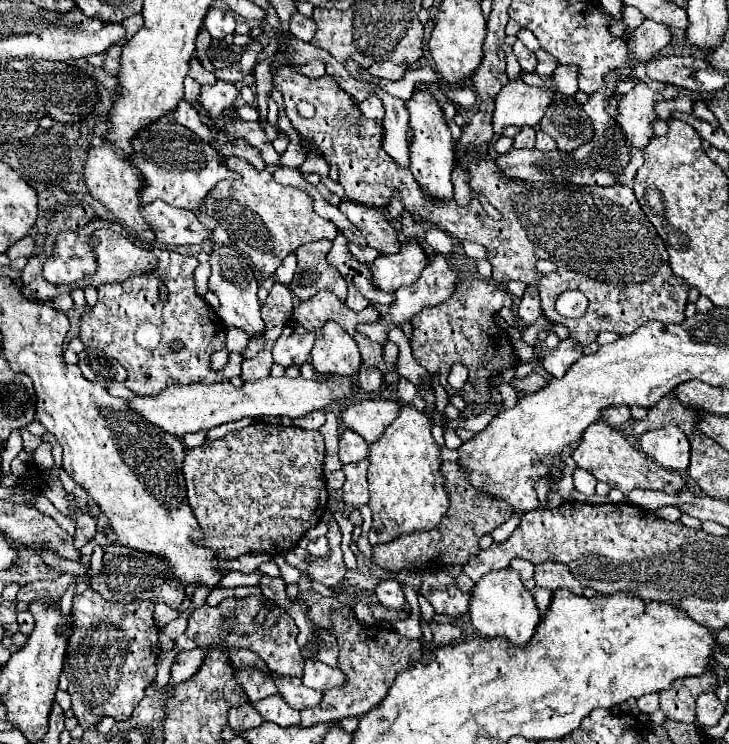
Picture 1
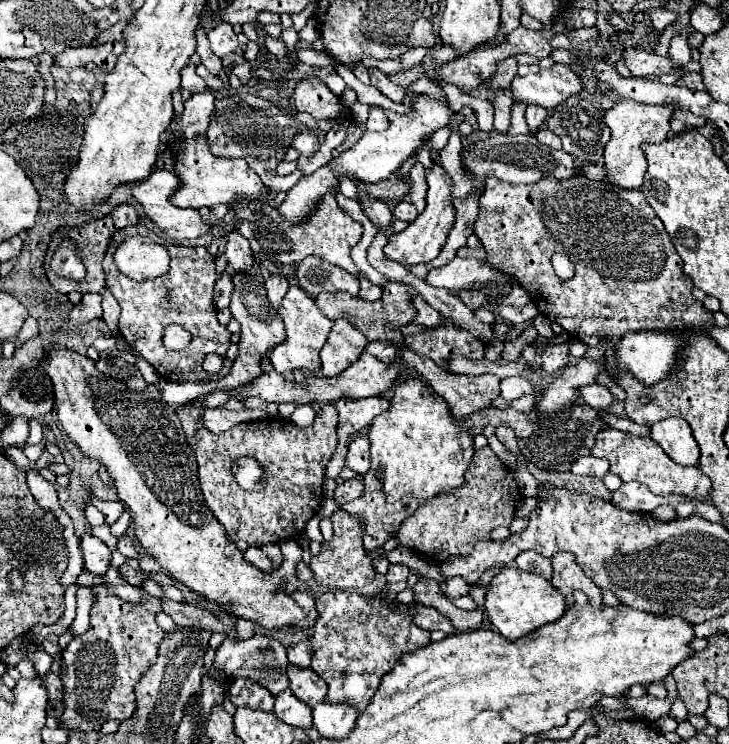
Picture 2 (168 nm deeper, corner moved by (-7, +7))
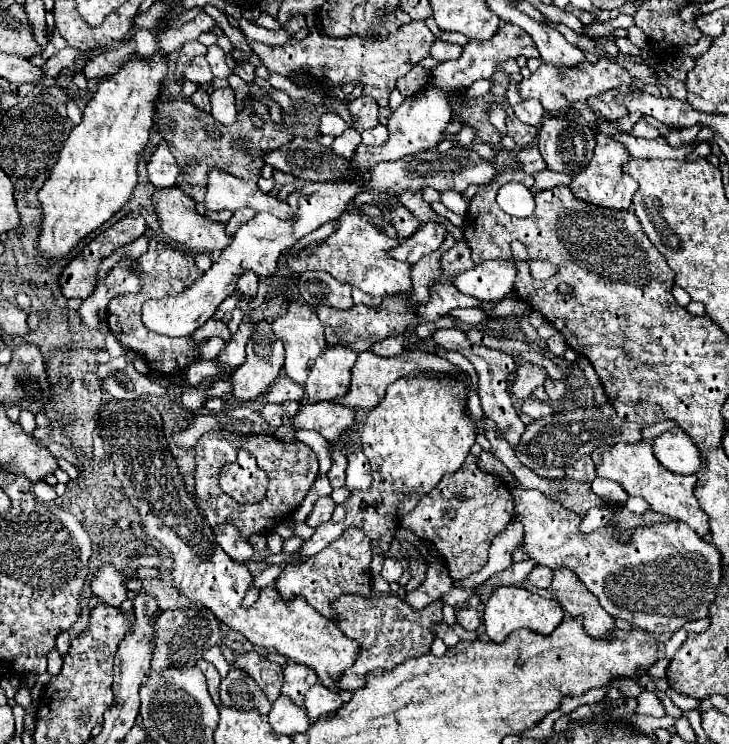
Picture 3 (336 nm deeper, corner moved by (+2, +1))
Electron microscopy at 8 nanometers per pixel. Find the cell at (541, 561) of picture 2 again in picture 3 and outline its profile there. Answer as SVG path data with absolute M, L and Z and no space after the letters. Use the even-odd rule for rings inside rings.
M535 565L527 579L531 581L531 585L535 585L535 587L539 587L539 589L547 589L547 587L551 585L553 571L551 571L549 567L545 567L545 565Z

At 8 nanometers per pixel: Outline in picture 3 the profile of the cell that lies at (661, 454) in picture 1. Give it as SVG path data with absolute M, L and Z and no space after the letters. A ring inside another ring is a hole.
M673 427L655 437L653 451L659 463L673 473L695 473L701 465L701 457L695 443L679 427Z

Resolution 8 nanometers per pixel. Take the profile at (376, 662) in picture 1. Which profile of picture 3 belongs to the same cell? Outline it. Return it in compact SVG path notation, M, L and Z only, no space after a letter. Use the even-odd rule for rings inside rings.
M343 595L333 603L333 621L335 625L351 639L359 643L359 655L355 665L343 671L337 679L337 691L349 699L351 693L365 685L365 675L373 669L393 669L395 665L421 657L429 653L431 641L435 639L431 633L431 623L441 621L441 601L433 601L425 609L407 607L403 599L397 595L375 595L375 597L357 597L357 595Z

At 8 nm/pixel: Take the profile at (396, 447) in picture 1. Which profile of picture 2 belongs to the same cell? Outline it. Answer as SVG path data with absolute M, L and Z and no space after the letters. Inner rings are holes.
M408 377L396 385L394 397L390 399L390 409L374 417L368 429L368 439L372 467L364 475L362 497L358 497L352 503L340 505L340 509L344 513L350 513L350 517L356 517L364 525L366 549L374 551L376 547L384 545L390 537L396 537L400 525L422 505L422 501L462 485L464 471L468 469L470 459L474 455L474 437L468 429L458 427L454 423L454 419L450 417L448 403L440 395L436 395L430 389L430 385L426 385L420 377Z

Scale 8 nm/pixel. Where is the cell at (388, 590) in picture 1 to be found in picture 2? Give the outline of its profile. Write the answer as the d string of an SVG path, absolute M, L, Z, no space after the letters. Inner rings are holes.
M390 565L388 567L388 573L386 573L386 579L388 583L398 583L398 581L406 581L408 579L408 567L406 565Z

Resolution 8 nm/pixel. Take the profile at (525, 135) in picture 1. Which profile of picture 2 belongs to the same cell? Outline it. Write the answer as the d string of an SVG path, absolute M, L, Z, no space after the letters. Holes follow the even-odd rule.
M528 105L528 109L526 109L526 123L532 133L538 131L546 123L548 117L550 117L550 111L542 105Z

